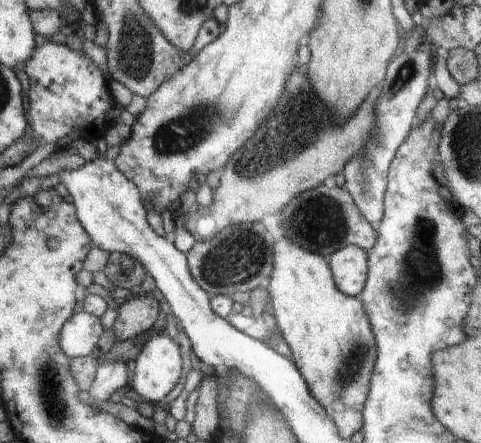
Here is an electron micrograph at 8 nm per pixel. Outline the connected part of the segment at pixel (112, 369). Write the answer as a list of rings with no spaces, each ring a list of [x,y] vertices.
[[[125,362],[99,364],[95,379],[88,389],[88,393],[94,397],[95,401],[89,407],[93,410],[101,411],[97,404],[109,400],[118,388],[123,387],[127,383]]]

